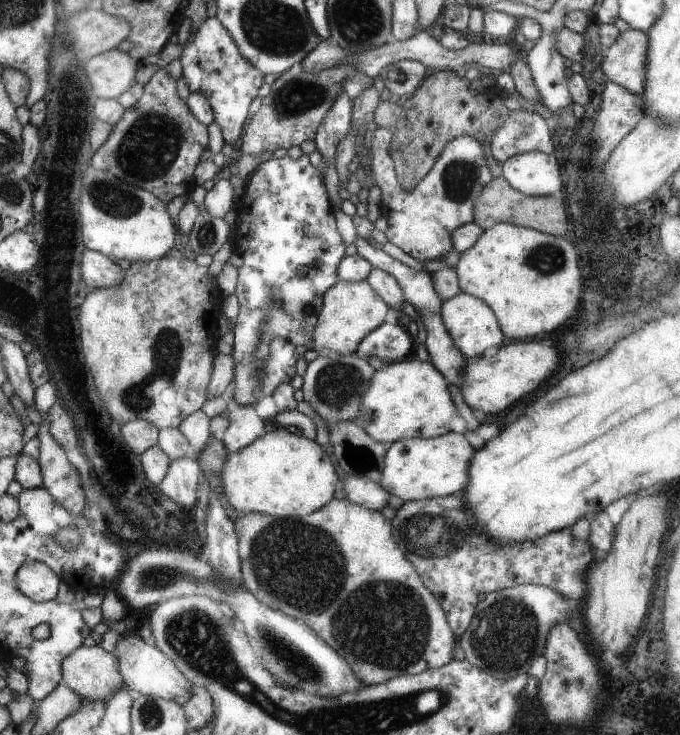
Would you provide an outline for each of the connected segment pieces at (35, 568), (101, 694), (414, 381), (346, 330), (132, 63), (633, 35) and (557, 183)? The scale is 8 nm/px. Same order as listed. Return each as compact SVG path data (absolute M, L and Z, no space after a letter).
M28 561L20 569L17 579L21 591L37 603L56 599L60 590L58 574L54 574L54 569L43 562Z
M81 644L62 661L61 669L64 683L76 694L91 701L105 701L125 684L117 655L98 645L86 647Z
M400 360L373 374L368 390L361 398L357 424L378 442L389 443L409 438L433 439L448 433L450 418L458 412L450 392L446 392L445 376L430 362Z
M368 281L338 282L325 293L314 333L314 348L319 356L349 355L357 352L357 346L377 329L388 314L389 305L370 286Z
M112 49L87 60L84 70L98 99L117 99L134 84L136 61L127 52Z
M638 29L618 35L612 46L604 50L603 73L617 85L637 95L645 92L649 50L649 34Z
M530 151L503 162L503 177L525 195L552 195L562 188L560 166L554 154Z

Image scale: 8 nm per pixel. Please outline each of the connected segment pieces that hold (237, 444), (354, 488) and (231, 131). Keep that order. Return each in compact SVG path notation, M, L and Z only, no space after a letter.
M225 395L227 408L223 416L230 420L230 424L225 430L223 443L231 454L245 449L262 436L264 422L258 418L252 405L242 405L228 395Z
M348 475L342 482L346 490L346 499L370 510L381 511L388 505L390 493L373 480Z
M207 16L195 30L197 31L195 35L191 30L191 36L188 39L190 42L187 42L179 58L183 68L181 76L186 81L186 84L188 84L190 93L200 92L208 99L215 116L215 121L222 130L225 143L229 143L234 147L238 136L240 136L242 130L244 130L244 124L248 124L246 122L246 118L248 118L248 106L250 106L250 102L258 96L258 90L260 90L260 86L262 86L262 82L264 82L264 80L262 80L264 73L258 70L258 67L255 67L253 63L241 53L237 41L233 38L233 35L229 33L229 30L226 30L226 27L222 26L221 19L217 16L213 18Z

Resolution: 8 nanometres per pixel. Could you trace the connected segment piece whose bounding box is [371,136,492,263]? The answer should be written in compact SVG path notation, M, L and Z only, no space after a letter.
M467 136L450 141L449 145L446 145L441 152L441 156L437 158L436 165L412 190L402 188L401 183L397 181L393 159L386 152L380 152L380 150L376 152L376 168L371 166L371 174L381 188L382 211L380 216L385 216L388 219L388 228L385 230L388 240L422 263L438 260L446 252L452 250L454 232L461 226L474 222L477 198L481 196L482 189L492 181L488 162L484 158L484 150L480 148L476 139Z

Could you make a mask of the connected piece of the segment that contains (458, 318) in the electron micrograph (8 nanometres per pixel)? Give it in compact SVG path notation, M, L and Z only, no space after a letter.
M460 292L456 296L445 300L441 306L441 314L446 330L454 339L456 346L467 357L480 356L486 348L500 346L504 342L504 331L501 329L500 320L494 314L493 307L481 298Z

